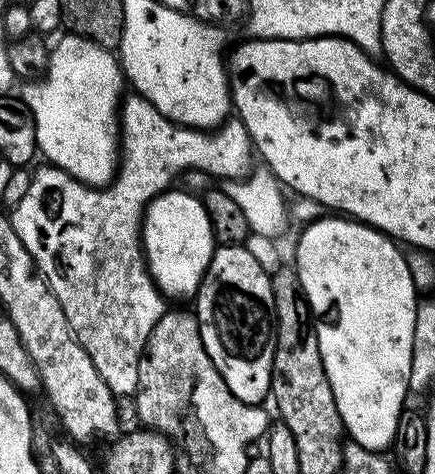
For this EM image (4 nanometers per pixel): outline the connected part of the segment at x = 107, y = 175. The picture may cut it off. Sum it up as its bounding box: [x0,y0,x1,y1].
[22,32,124,187]

